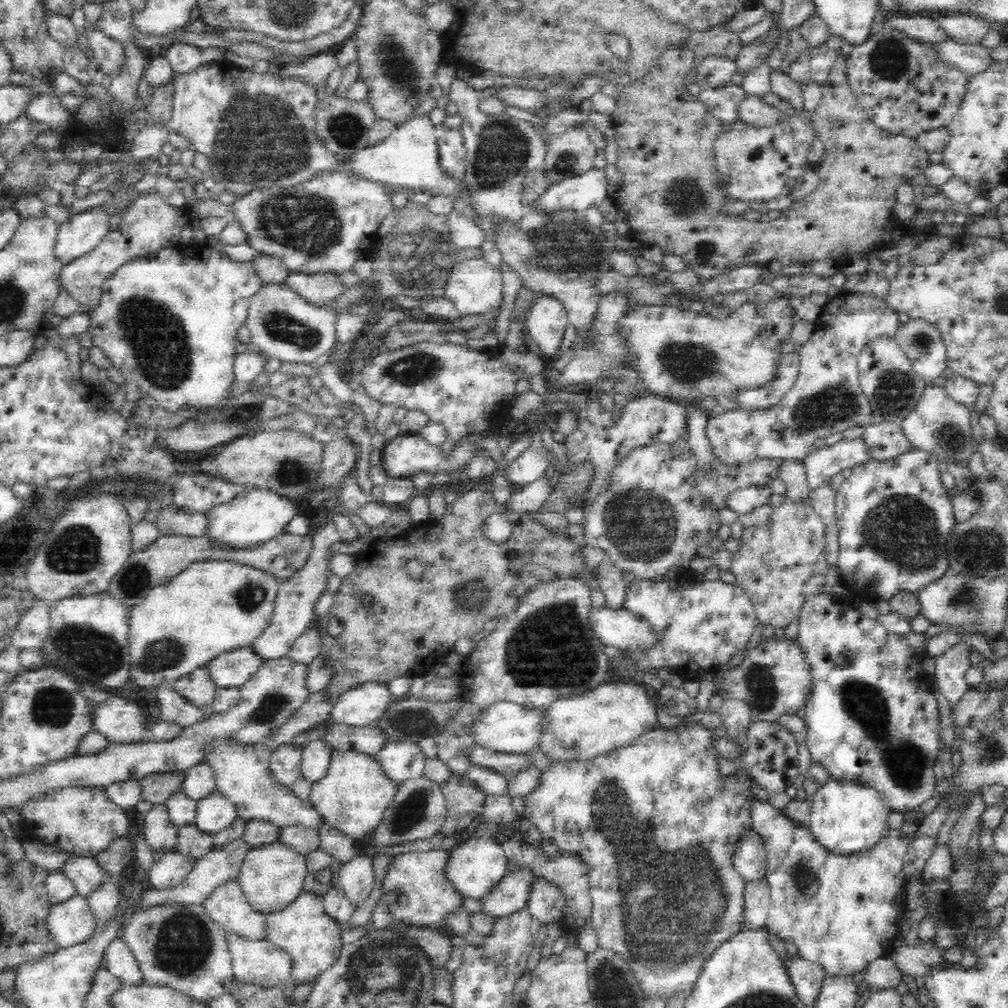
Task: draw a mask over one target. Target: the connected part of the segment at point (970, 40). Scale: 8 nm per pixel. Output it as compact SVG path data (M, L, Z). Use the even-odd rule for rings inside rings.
M955 14L953 16L938 16L938 18L928 18L930 19L940 31L944 31L944 34L951 38L954 42L958 44L980 44L980 40L986 35L989 30L987 23L979 18L974 18L966 14Z

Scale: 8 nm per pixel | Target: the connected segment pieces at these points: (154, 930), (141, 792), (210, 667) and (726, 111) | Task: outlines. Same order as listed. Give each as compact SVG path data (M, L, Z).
M174 905L134 912L122 926L119 938L132 954L141 982L164 985L207 1003L226 994L234 978L222 932L200 905Z
M153 772L136 779L138 785L138 800L150 802L150 804L163 803L172 792L179 790L179 772Z
M244 647L215 656L202 667L208 671L208 679L217 688L239 688L259 665L260 661L250 653L250 649Z
M725 82L722 86L700 86L698 94L694 99L700 101L706 109L706 113L721 119L725 124L737 124L736 115L734 115L734 102L742 98L744 89L742 86Z

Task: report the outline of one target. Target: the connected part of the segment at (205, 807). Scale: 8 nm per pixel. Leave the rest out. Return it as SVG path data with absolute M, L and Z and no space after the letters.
M212 791L196 800L194 824L207 833L223 831L237 817L235 804L220 791Z

